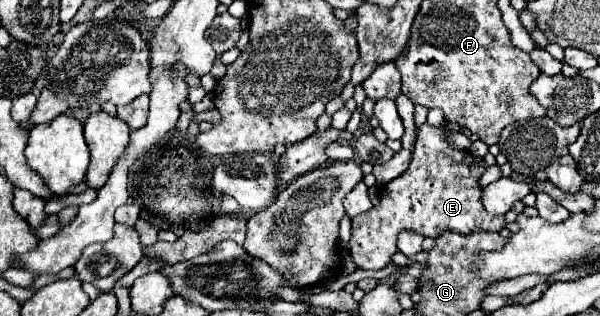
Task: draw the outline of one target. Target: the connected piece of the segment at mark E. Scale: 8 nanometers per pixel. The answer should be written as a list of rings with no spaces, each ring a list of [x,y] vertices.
[[[423,124],[419,128],[417,134],[417,144],[413,150],[413,160],[407,168],[407,172],[403,172],[401,176],[397,176],[395,180],[391,180],[389,184],[385,184],[379,192],[379,200],[381,204],[365,214],[359,214],[357,218],[353,218],[353,232],[351,232],[351,240],[349,240],[349,254],[353,258],[353,262],[363,268],[363,270],[381,270],[383,266],[387,266],[391,262],[391,256],[395,254],[395,242],[397,242],[397,234],[401,230],[415,230],[421,236],[429,236],[429,238],[437,238],[443,232],[451,230],[457,234],[471,234],[471,232],[479,232],[479,230],[489,230],[489,232],[501,232],[505,228],[505,218],[503,216],[493,216],[487,214],[487,210],[481,204],[481,186],[479,186],[479,178],[485,172],[483,166],[483,158],[473,156],[467,150],[455,150],[447,144],[447,140],[443,138],[443,132],[447,132],[445,126],[429,126]]]

